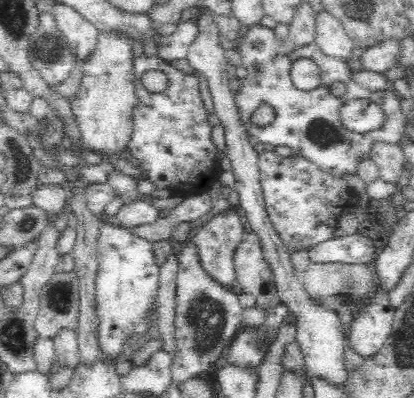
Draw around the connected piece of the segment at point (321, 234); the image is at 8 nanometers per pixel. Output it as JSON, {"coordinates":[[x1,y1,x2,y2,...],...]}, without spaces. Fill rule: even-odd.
{"coordinates":[[275,151,259,152,257,166,268,216,291,254,305,252,310,246,333,237,344,206,344,196,351,191,341,178,322,171,304,157,281,157]]}

